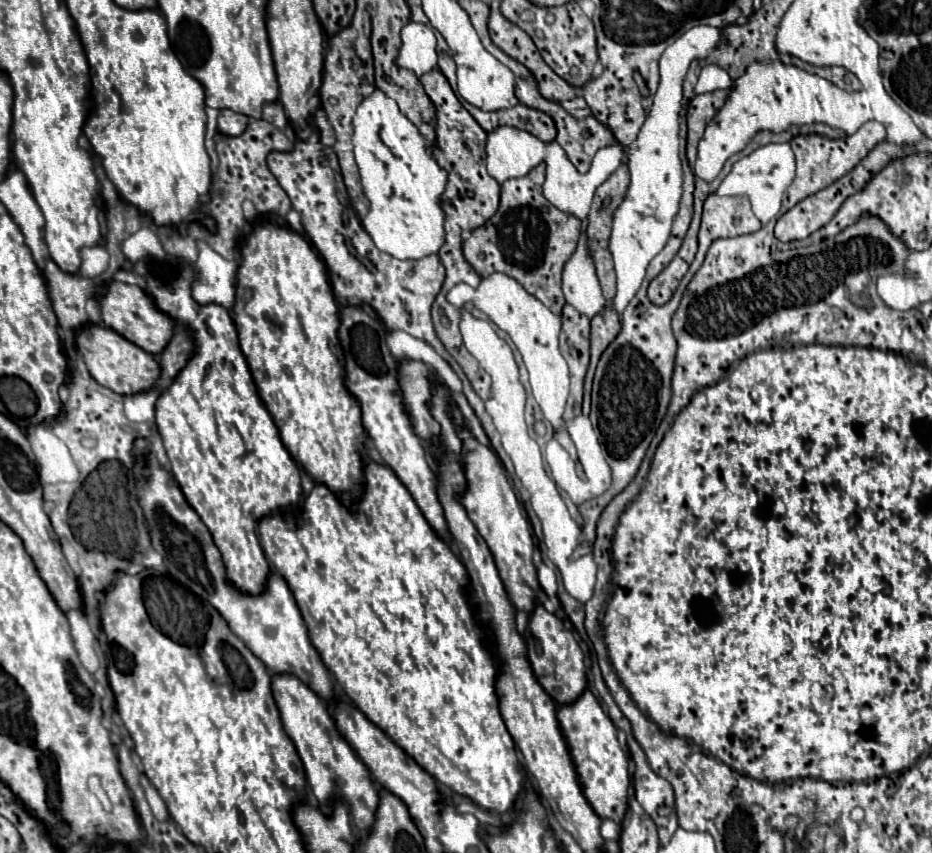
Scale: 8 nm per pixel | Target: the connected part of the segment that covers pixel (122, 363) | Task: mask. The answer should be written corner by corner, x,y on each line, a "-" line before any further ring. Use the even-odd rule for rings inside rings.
96,324
84,326
76,334
76,344
78,344
78,352
84,356
84,362
90,370
92,378
116,394
130,396
130,394
148,392
160,380
160,374
162,374
160,362
146,350
142,350
142,348
134,346
130,340
122,338
112,328
102,328

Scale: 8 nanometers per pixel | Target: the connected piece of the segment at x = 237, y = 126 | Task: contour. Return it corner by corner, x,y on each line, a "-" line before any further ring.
222,110
218,116
218,132
224,136
240,136
246,130
248,118
234,114
232,110

